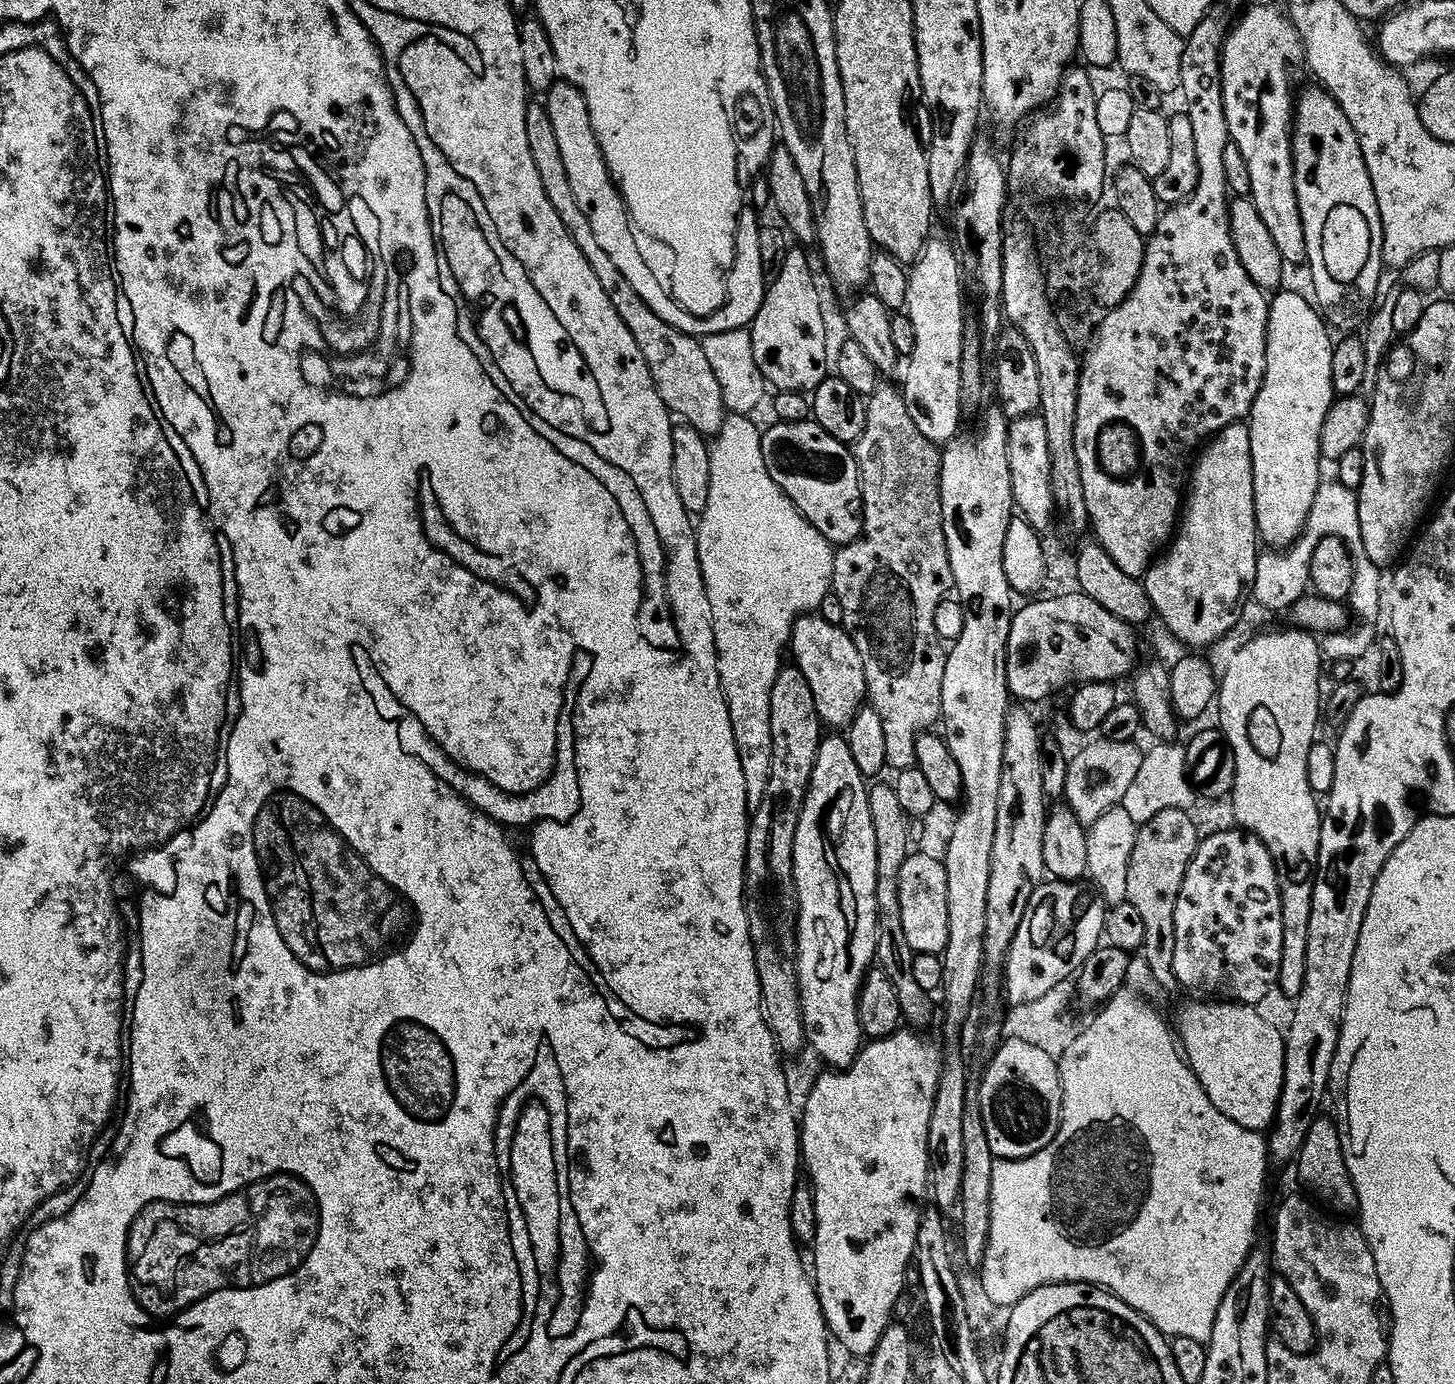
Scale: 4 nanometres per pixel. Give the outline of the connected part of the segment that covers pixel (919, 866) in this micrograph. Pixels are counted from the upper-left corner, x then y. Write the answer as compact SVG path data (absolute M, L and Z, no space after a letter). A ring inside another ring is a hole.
M919 850L909 851L902 862L902 870L898 870L898 902L902 906L902 934L906 934L906 942L910 942L913 953L943 953L946 946L946 870L943 860L930 858Z

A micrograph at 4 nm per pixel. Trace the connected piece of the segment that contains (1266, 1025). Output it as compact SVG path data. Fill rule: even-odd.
M1204 1002L1192 1008L1193 1016L1188 1016L1181 1026L1184 1035L1182 1052L1186 1057L1192 1073L1198 1078L1202 1090L1210 1098L1210 1102L1226 1118L1238 1122L1243 1128L1264 1130L1276 1119L1276 1103L1282 1090L1282 1074L1284 1073L1284 1032L1276 1029L1259 1011L1259 1007L1235 1002Z

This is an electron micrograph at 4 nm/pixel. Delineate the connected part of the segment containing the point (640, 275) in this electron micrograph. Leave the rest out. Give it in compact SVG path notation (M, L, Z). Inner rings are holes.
M557 78L547 92L543 93L542 103L546 114L550 114L550 123L553 124L554 135L558 138L558 151L562 154L566 179L570 181L574 199L578 201L586 222L590 222L592 232L603 252L613 260L615 268L625 276L626 282L630 282L638 298L642 298L642 302L646 302L646 306L650 306L650 310L654 310L654 314L658 314L662 322L670 322L670 326L697 338L718 334L722 330L748 328L758 314L758 306L762 306L766 287L758 251L758 234L762 224L761 221L756 221L755 210L751 206L745 206L740 209L740 215L736 218L736 259L728 272L728 292L724 295L724 304L709 316L690 314L672 297L671 291L665 285L664 288L660 285L655 270L648 265L648 260L636 241L637 229L602 158L594 126L590 126L590 110L586 106L586 98L582 98L578 86L574 86L569 80Z

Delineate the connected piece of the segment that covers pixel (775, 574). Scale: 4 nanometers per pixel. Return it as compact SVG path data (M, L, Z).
M748 414L725 415L722 426L711 437L708 454L710 458L710 486L706 494L706 506L698 513L698 519L694 524L696 534L696 553L700 563L700 573L704 579L706 598L710 602L710 614L712 615L712 629L714 630L714 642L716 643L716 665L720 675L720 685L726 698L726 706L730 710L730 726L734 730L734 746L738 746L738 762L742 762L742 779L746 781L746 802L749 809L758 806L762 802L762 794L766 791L766 778L770 778L770 758L772 757L772 739L770 738L770 690L774 686L774 678L780 673L782 661L780 655L786 652L792 639L792 628L799 616L806 616L817 611L816 608L824 599L829 599L832 586L832 558L834 545L829 540L822 538L810 522L790 502L790 498L770 478L766 470L766 462L762 458L762 442L760 441L761 429L756 428L752 421L753 417Z

